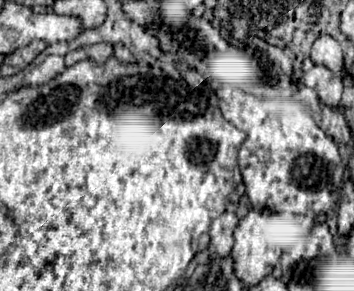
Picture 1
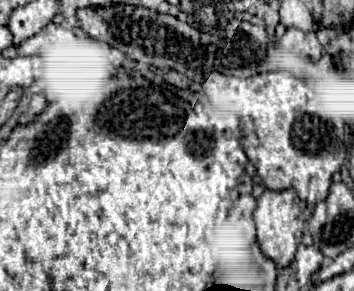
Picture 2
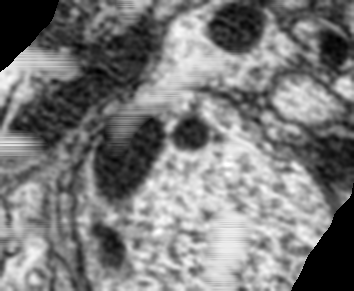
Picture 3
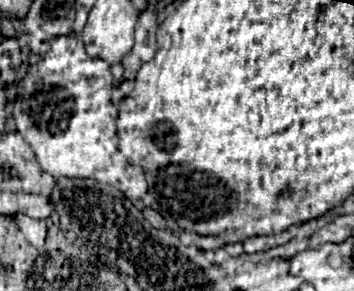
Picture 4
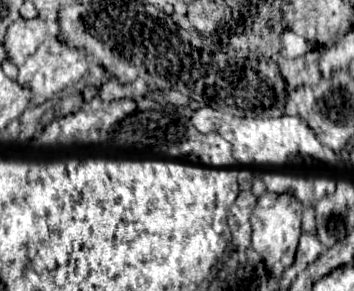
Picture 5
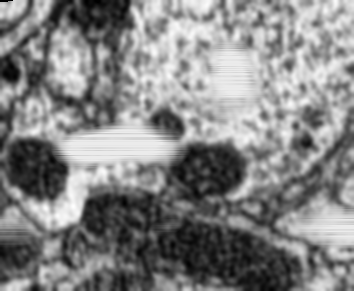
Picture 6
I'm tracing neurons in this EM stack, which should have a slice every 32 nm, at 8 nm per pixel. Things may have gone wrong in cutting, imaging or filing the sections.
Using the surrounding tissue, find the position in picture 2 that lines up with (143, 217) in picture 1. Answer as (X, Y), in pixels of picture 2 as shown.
(162, 223)

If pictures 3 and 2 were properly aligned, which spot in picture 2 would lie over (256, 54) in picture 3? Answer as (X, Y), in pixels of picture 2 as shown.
(298, 165)

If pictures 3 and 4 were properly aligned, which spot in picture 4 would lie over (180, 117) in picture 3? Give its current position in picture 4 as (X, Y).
(148, 147)

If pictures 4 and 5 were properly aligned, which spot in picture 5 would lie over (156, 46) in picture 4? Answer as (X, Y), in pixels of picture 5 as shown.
(226, 220)

